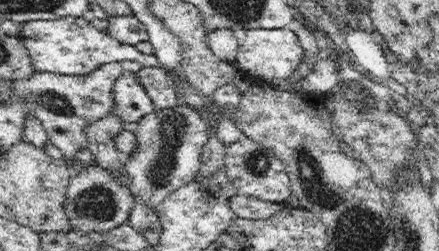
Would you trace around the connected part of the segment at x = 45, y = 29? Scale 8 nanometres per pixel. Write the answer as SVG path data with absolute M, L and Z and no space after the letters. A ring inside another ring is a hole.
M64 17L56 19L56 21L32 21L23 24L18 37L28 49L35 71L86 76L104 63L123 62L124 60L138 62L144 68L163 69L158 57L142 54L138 52L136 47L124 46L112 41L106 32L102 33L96 30L87 17Z

